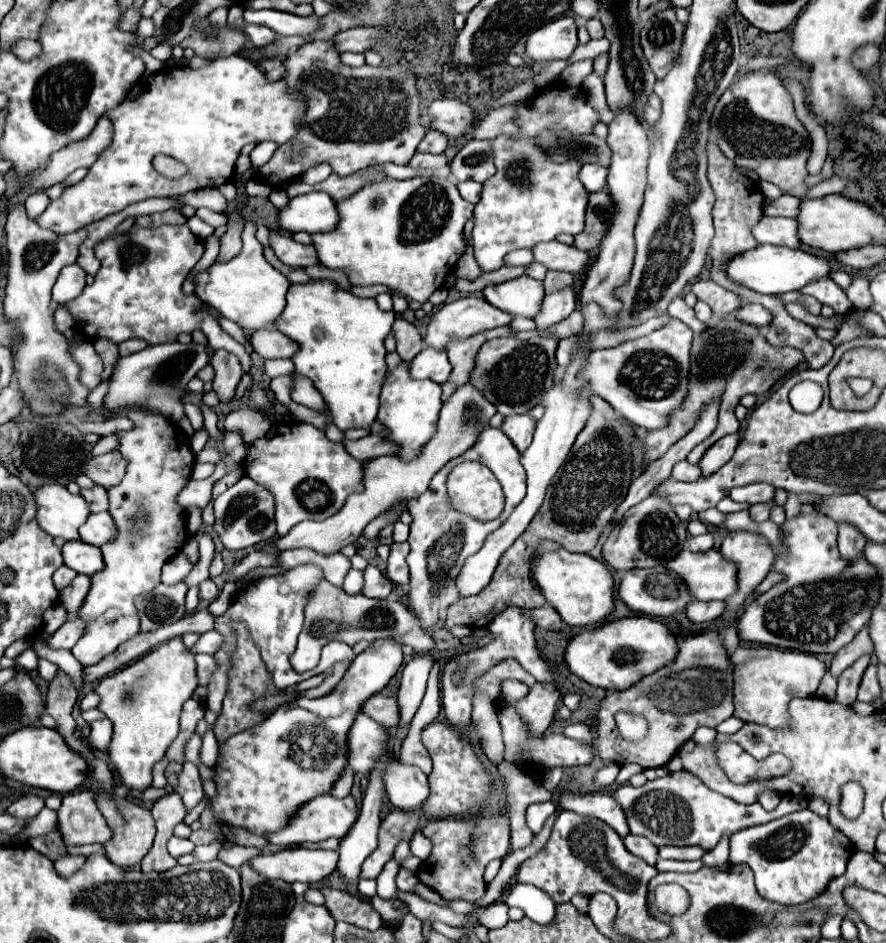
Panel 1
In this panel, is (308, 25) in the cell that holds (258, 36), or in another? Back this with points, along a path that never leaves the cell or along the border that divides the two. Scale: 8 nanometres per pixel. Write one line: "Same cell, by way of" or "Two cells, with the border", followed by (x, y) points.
Two cells, with the border (245, 24), (268, 26), (269, 28), (272, 28), (272, 31), (277, 32), (277, 34), (279, 34), (280, 37)

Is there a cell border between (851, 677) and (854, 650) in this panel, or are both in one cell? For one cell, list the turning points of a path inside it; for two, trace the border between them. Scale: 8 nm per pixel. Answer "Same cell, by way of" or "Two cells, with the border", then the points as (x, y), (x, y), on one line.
Two cells, with the border (838, 677), (847, 668), (849, 668), (849, 666), (852, 666), (855, 662), (857, 662), (857, 660), (859, 660), (861, 656), (870, 655), (872, 657)

